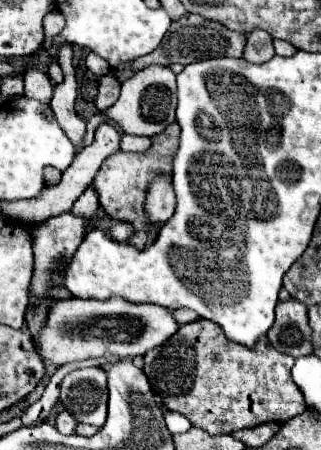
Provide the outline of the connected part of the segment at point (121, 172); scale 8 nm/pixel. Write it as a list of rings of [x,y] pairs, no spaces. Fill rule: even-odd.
[[[171,124],[161,134],[151,138],[151,148],[147,152],[119,152],[109,156],[93,180],[93,188],[99,196],[101,208],[113,220],[123,220],[133,226],[133,236],[129,238],[129,244],[139,250],[145,248],[147,230],[151,226],[151,220],[145,214],[147,188],[157,176],[165,176],[165,178],[171,176],[171,162],[173,162],[173,154],[177,146],[179,146],[179,126]]]

